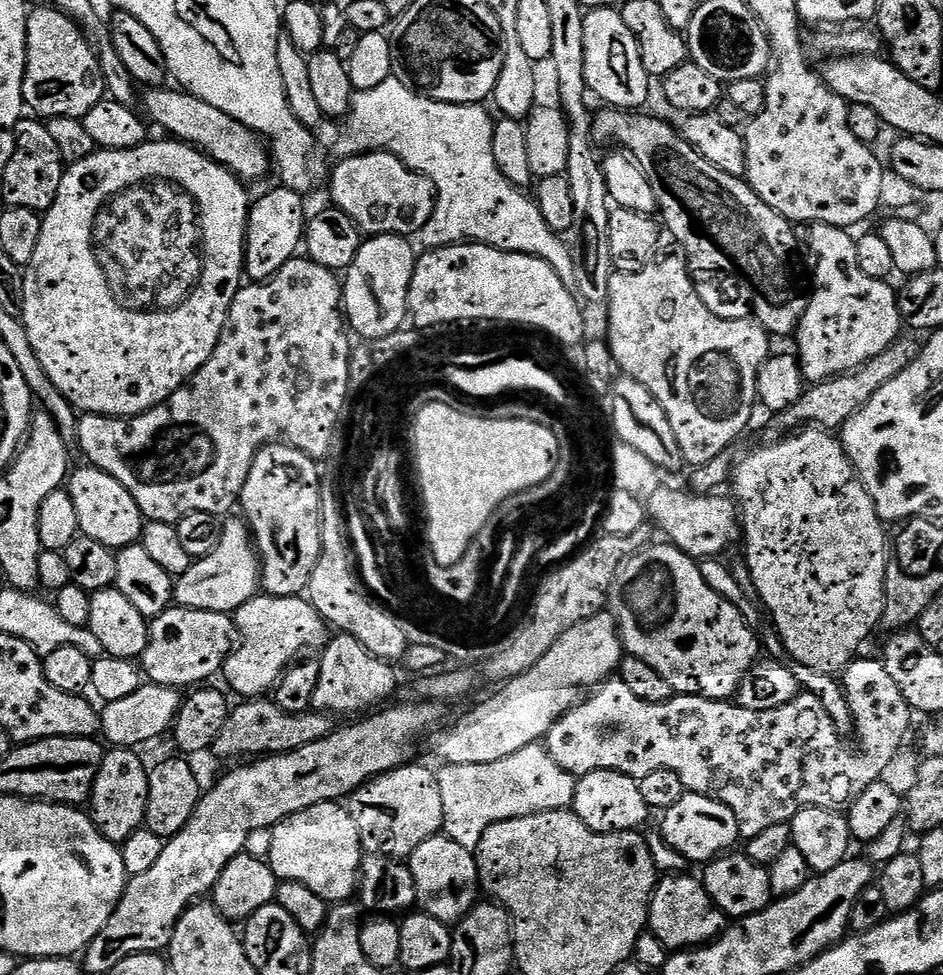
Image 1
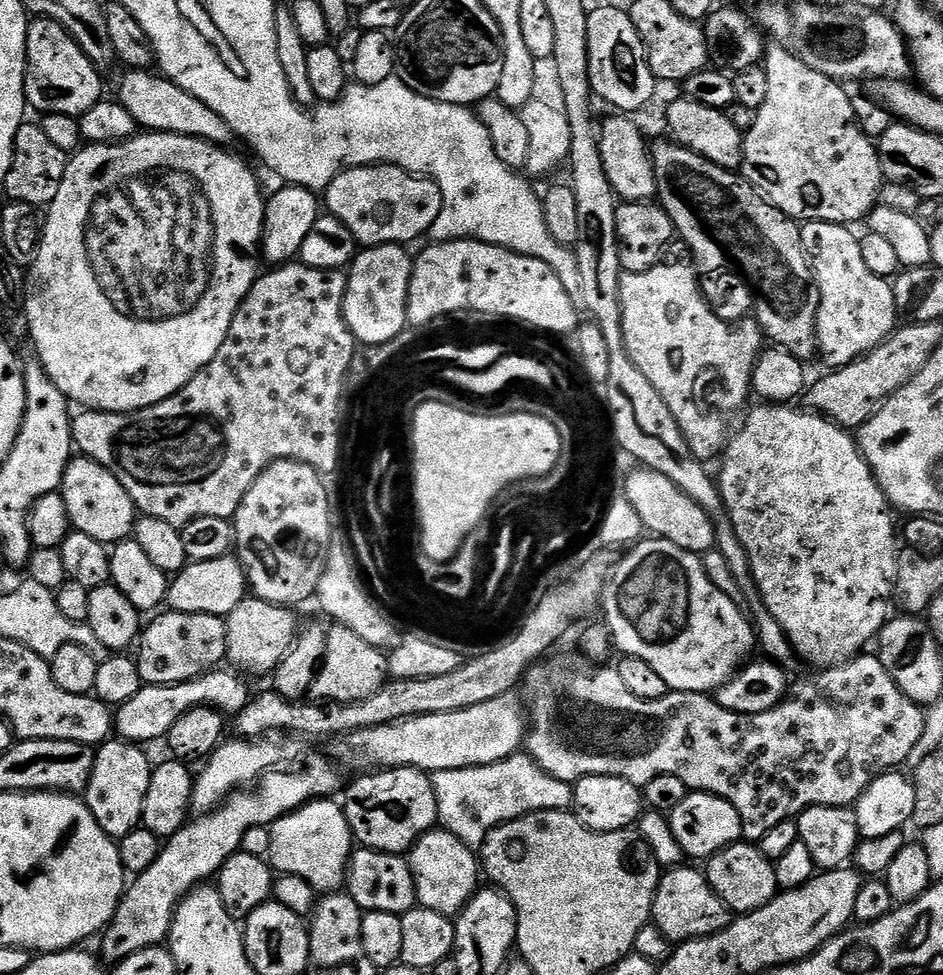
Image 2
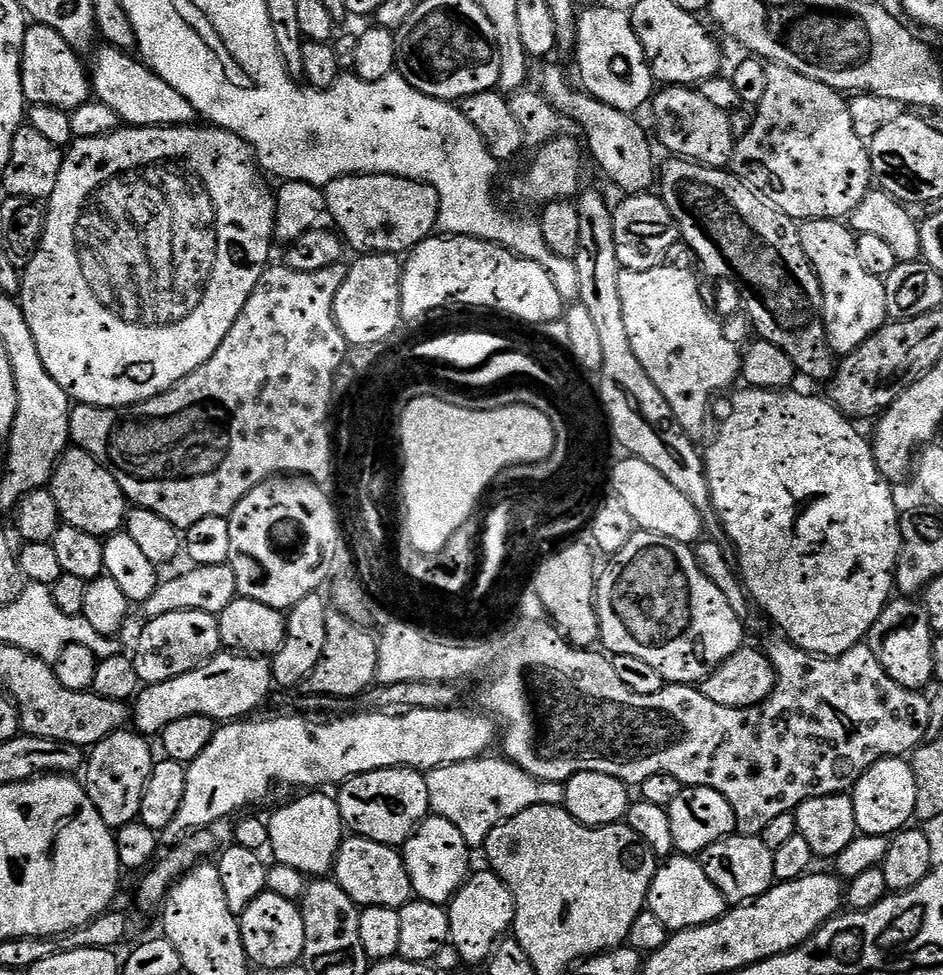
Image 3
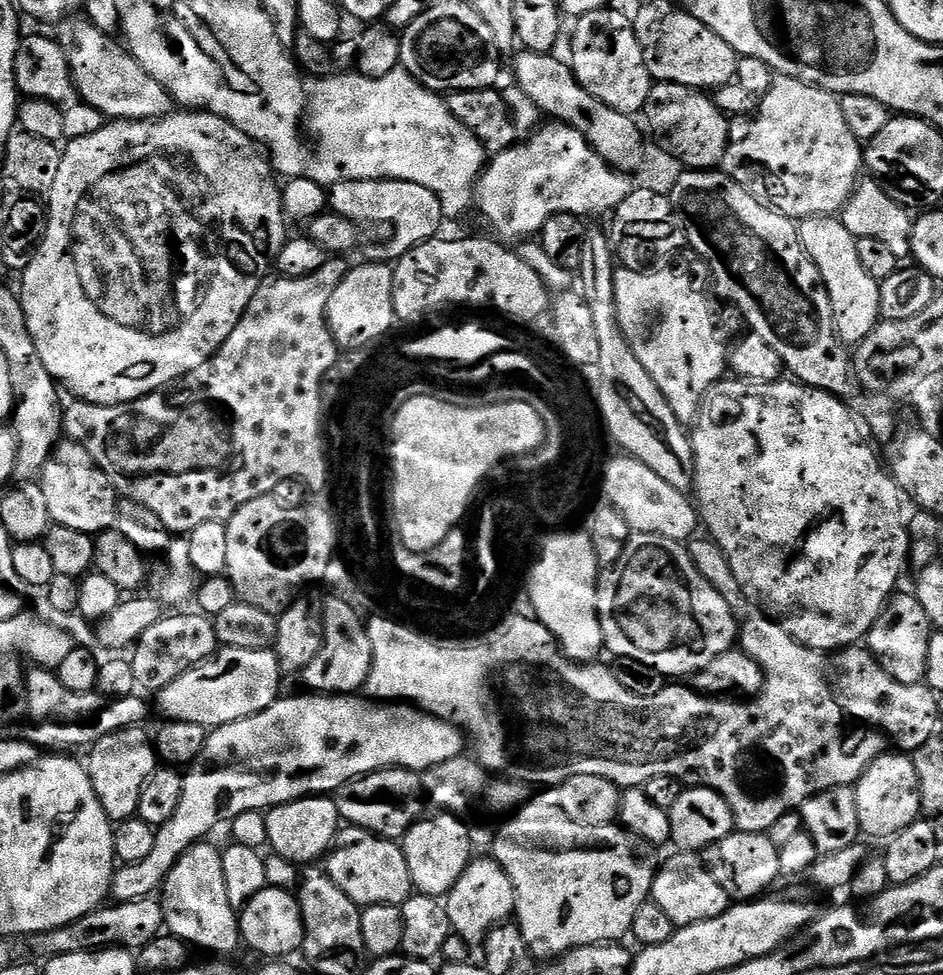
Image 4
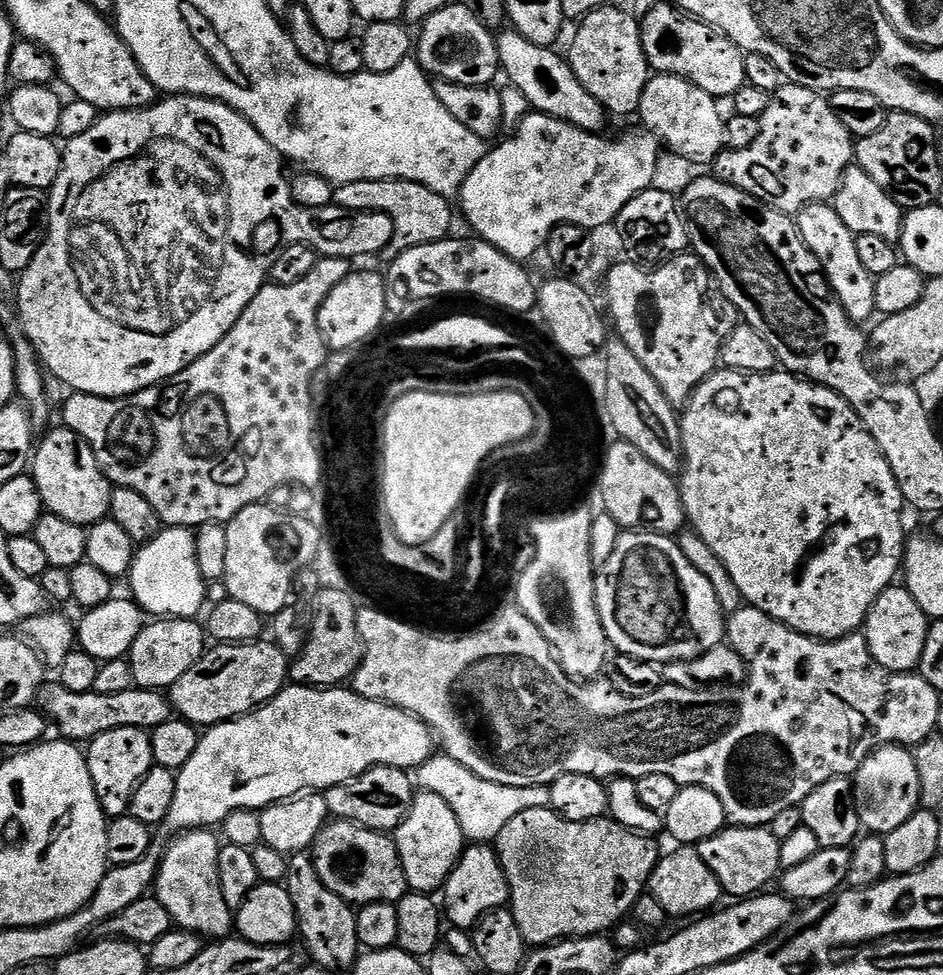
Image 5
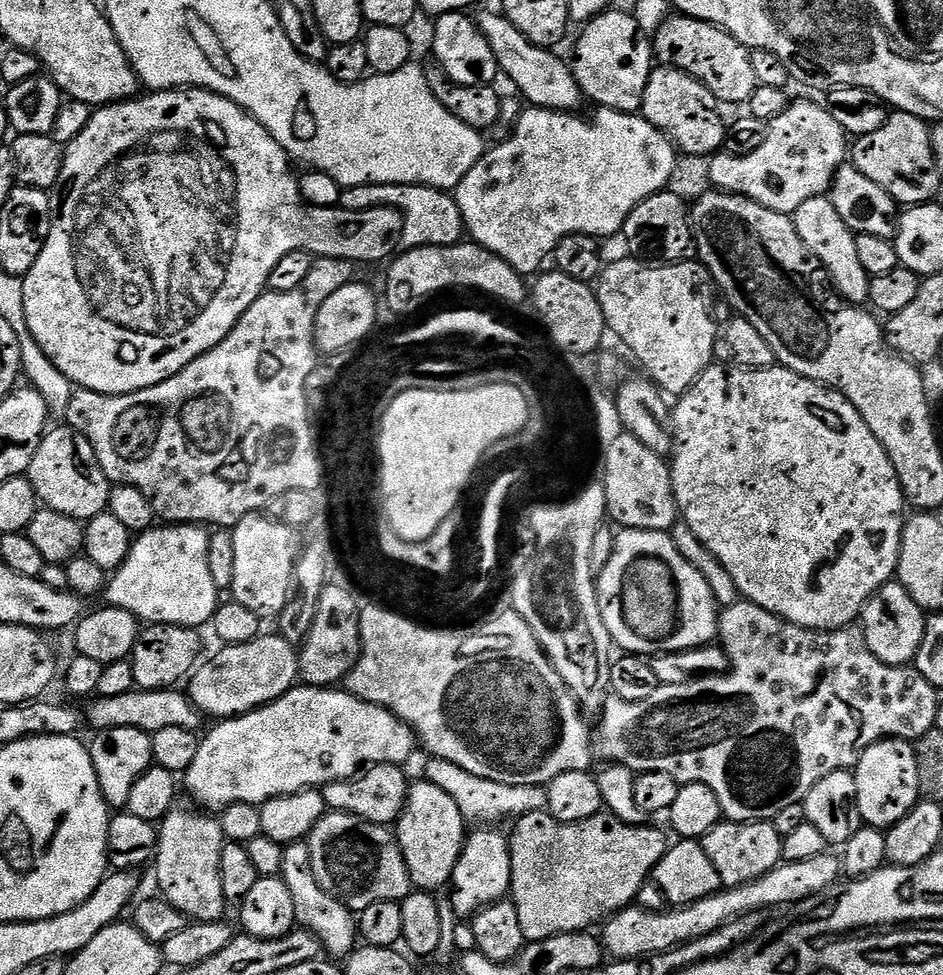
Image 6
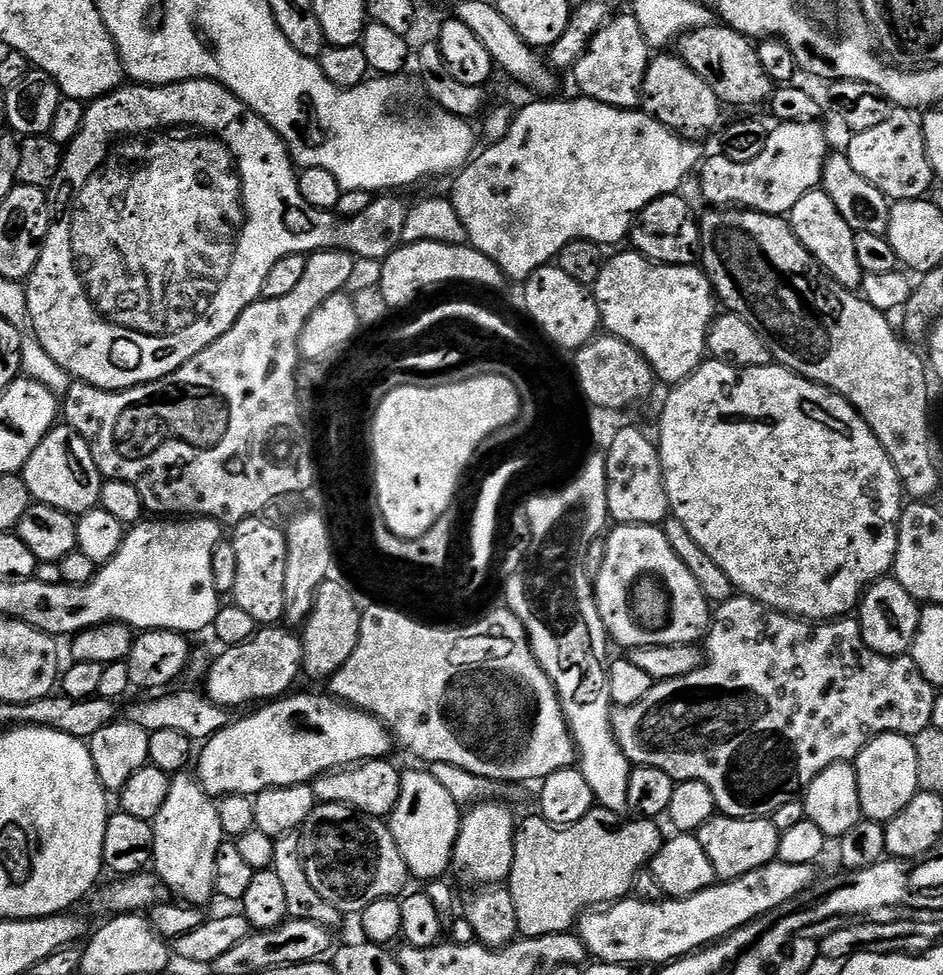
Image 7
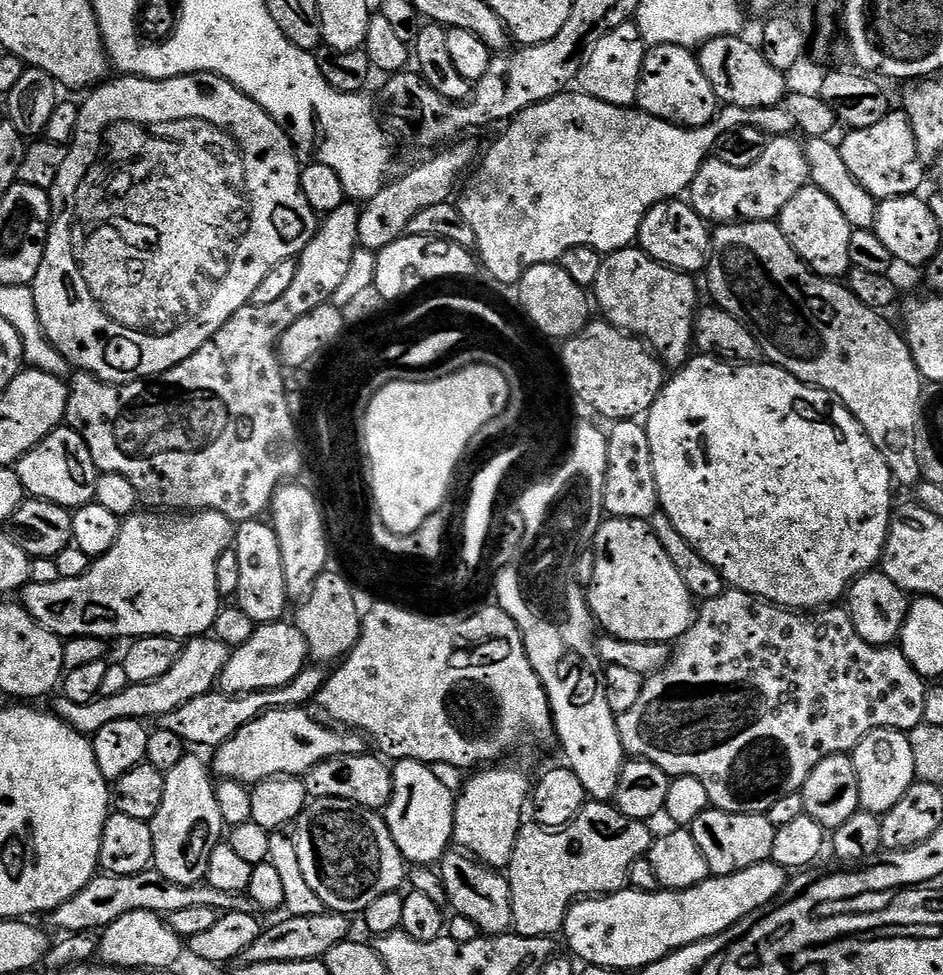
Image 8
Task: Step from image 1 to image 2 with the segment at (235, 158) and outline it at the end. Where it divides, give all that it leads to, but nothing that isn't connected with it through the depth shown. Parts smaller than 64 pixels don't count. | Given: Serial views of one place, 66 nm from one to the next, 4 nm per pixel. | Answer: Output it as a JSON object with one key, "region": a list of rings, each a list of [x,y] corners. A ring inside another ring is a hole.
{"region":[[[128,70],[120,80],[118,99],[130,114],[134,114],[137,125],[150,132],[176,132],[179,136],[196,136],[221,146],[227,145],[234,134],[230,126],[206,102],[198,102],[194,94],[186,94],[182,86],[152,70]]]}

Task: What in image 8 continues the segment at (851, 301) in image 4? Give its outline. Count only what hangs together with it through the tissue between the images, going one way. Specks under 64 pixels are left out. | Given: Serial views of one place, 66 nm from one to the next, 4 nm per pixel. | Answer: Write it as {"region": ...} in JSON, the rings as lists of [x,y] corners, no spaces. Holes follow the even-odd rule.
{"region":[[[814,186],[798,190],[798,194],[794,194],[794,198],[790,198],[790,202],[786,202],[781,210],[778,223],[786,242],[794,246],[800,259],[805,260],[813,272],[829,278],[847,277],[852,268],[850,238],[854,229],[850,222],[846,222],[842,210],[838,210],[837,204],[822,194],[822,190]]]}

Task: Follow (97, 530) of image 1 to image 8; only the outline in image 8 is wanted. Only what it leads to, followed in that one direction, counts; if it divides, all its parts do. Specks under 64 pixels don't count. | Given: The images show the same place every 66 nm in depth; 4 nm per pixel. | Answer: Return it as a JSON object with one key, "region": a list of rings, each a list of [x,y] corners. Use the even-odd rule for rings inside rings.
{"region":[[[61,426],[53,430],[46,439],[38,442],[38,446],[17,460],[14,467],[29,497],[54,502],[69,510],[91,504],[96,499],[96,463],[94,458],[90,458],[86,442],[70,427]]]}

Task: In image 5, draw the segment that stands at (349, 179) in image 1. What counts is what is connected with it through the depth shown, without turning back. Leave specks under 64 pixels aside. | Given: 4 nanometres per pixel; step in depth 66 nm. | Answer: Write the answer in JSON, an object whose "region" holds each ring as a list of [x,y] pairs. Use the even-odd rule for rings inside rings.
{"region":[[[367,180],[346,182],[334,192],[334,204],[351,212],[381,212],[394,222],[394,238],[387,255],[395,258],[406,250],[445,239],[452,228],[452,208],[449,197],[430,190],[413,180]]]}

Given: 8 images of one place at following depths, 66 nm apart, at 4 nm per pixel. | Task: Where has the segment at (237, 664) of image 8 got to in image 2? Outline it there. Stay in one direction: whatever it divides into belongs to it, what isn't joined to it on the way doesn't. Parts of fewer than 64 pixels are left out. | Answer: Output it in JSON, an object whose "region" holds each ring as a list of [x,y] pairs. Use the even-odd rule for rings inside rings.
{"region":[[[213,670],[203,676],[187,680],[181,684],[149,684],[141,686],[138,694],[130,698],[130,702],[119,705],[114,712],[114,732],[121,740],[127,740],[141,746],[147,740],[163,741],[167,737],[170,726],[195,708],[217,708],[225,714],[241,712],[248,705],[250,691],[243,675],[236,670]]]}

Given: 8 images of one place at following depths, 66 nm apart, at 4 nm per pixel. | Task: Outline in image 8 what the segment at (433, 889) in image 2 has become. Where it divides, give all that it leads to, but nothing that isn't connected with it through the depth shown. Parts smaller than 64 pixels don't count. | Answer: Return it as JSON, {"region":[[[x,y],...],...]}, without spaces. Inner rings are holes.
{"region":[[[401,760],[392,768],[392,797],[382,815],[398,850],[409,865],[439,865],[453,843],[455,813],[453,792],[438,782],[431,766],[421,760]]]}

